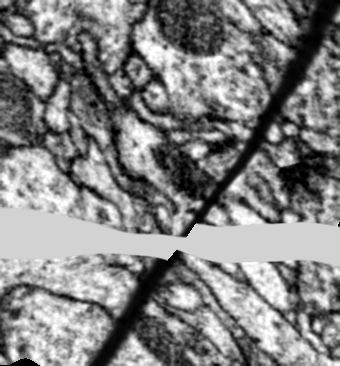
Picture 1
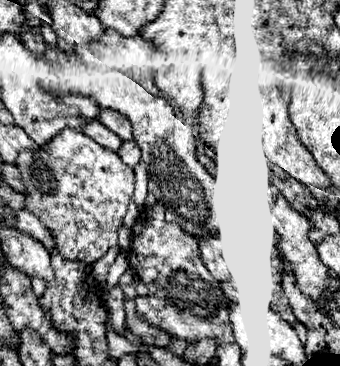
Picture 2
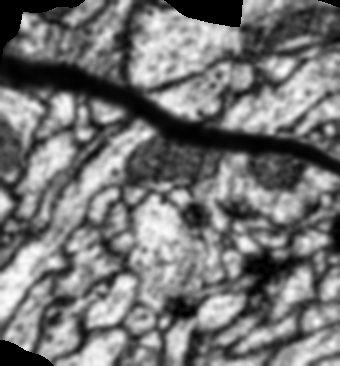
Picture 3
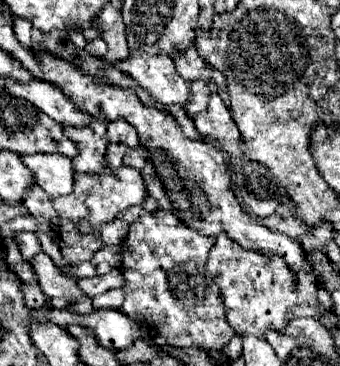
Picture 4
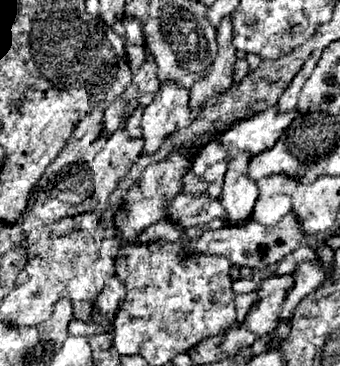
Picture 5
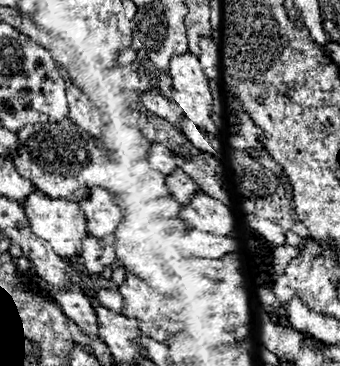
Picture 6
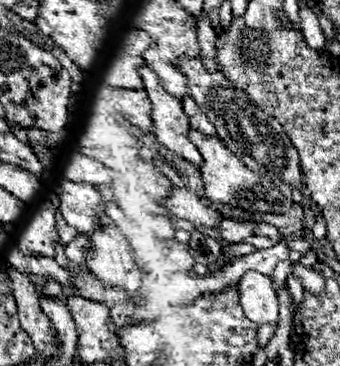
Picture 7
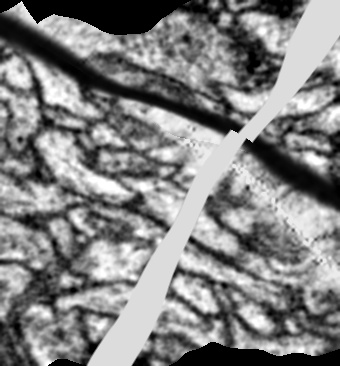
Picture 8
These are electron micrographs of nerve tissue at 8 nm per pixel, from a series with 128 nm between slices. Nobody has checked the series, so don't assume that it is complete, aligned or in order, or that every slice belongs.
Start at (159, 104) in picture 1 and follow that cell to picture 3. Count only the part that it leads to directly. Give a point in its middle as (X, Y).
(135, 194)

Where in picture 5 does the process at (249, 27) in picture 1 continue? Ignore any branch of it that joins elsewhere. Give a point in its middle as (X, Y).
(308, 277)

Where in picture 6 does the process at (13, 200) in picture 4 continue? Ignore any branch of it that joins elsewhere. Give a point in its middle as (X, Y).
(62, 224)

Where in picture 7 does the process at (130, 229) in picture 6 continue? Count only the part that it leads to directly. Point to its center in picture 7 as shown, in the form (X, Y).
(109, 261)

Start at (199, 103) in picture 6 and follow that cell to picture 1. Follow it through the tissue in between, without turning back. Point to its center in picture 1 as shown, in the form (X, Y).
(31, 66)

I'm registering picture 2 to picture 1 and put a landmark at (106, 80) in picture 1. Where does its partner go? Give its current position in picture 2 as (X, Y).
(101, 98)

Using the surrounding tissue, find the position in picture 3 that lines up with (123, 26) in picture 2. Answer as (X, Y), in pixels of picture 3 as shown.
(33, 128)

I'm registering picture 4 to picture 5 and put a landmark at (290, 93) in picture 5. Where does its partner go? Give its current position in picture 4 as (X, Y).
(51, 78)

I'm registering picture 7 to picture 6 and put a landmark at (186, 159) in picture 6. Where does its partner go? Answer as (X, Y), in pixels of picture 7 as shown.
(136, 134)

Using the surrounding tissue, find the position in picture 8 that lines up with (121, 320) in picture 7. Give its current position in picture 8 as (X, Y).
(29, 218)

